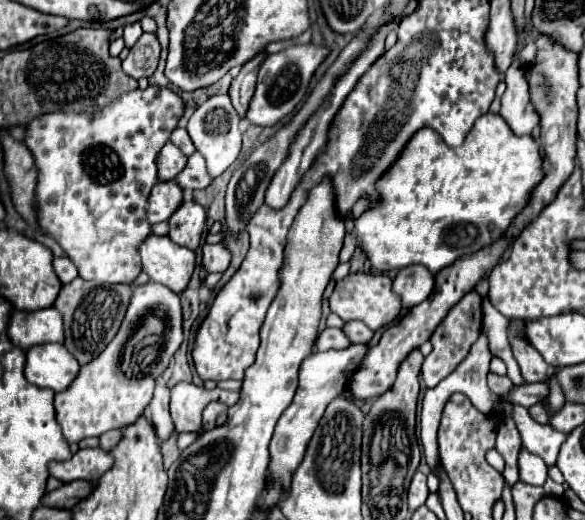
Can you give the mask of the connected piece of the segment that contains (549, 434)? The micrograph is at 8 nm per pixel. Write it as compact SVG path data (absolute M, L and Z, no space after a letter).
M514 405L514 413L512 413L512 419L520 431L520 437L522 437L522 445L544 459L546 467L552 467L556 463L556 457L558 457L558 451L560 451L560 445L566 441L566 433L560 433L556 431L554 427L550 425L540 425L536 423L528 409L526 407L518 407Z

